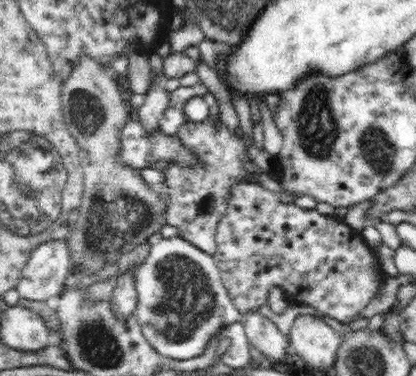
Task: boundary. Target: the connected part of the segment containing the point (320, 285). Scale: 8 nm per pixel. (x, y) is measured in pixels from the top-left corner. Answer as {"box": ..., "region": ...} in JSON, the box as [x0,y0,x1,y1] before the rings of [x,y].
{"box":[213,182,386,323],"region":[[[239,182],[230,189],[228,207],[217,225],[217,249],[213,254],[221,280],[232,303],[242,314],[259,310],[267,302],[269,289],[280,287],[290,304],[311,305],[340,323],[350,323],[377,294],[386,274],[376,255],[365,245],[359,232],[343,220],[322,216],[315,210],[303,210],[295,204],[283,204],[274,191],[256,183]]]}

